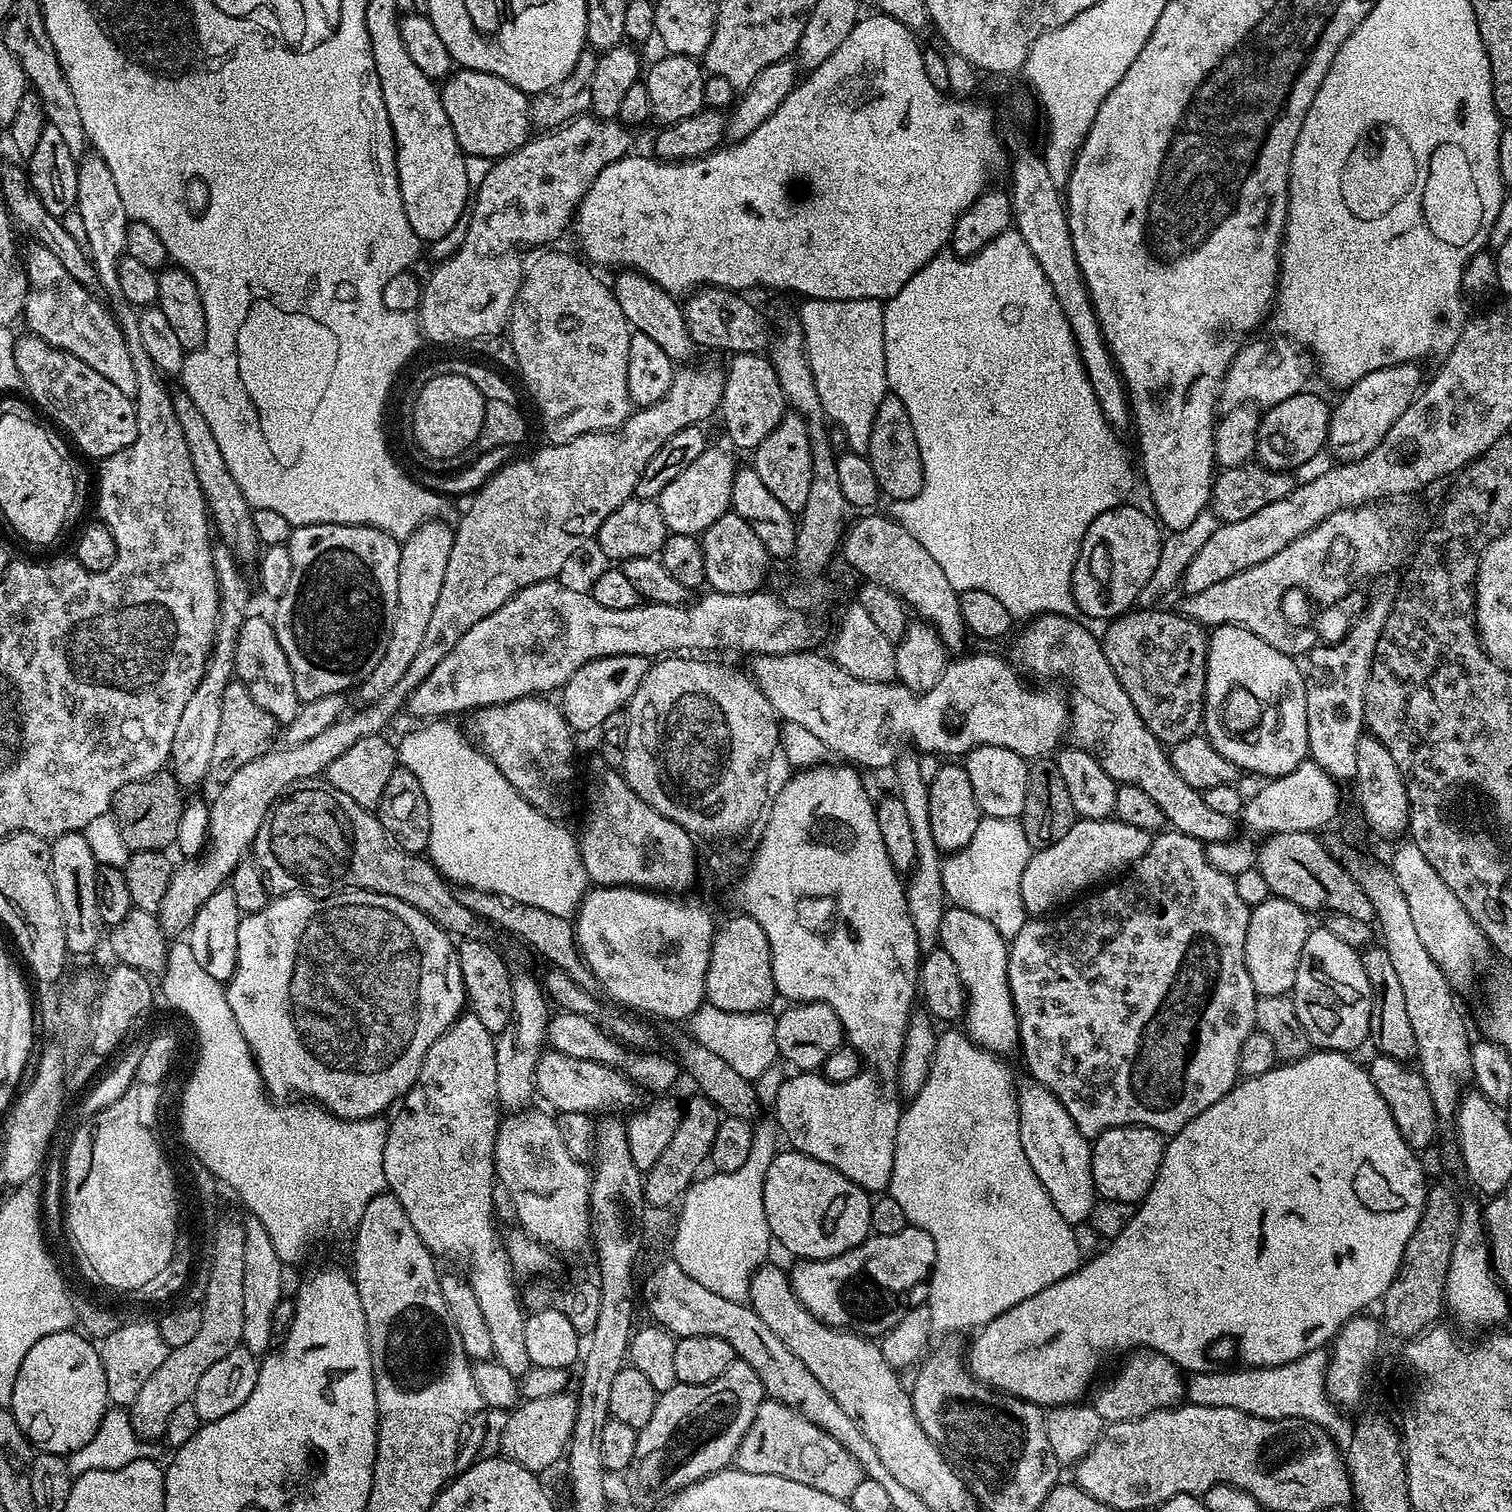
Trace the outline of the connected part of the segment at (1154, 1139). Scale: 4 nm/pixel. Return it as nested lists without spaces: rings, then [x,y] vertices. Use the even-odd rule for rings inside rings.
[[[1141,1124],[1111,1128],[1095,1137],[1092,1144],[1092,1173],[1097,1197],[1139,1205],[1150,1186],[1154,1186],[1158,1166],[1162,1166],[1165,1143],[1161,1133]]]

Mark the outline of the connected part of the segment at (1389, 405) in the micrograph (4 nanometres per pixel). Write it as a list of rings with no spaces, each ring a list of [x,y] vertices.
[[[1419,363],[1395,364],[1382,370],[1374,370],[1366,374],[1358,382],[1354,382],[1343,393],[1340,405],[1331,409],[1332,417],[1328,423],[1327,447],[1340,462],[1360,460],[1367,452],[1374,450],[1382,438],[1386,438],[1386,430],[1402,418],[1402,414],[1416,399],[1421,387]]]

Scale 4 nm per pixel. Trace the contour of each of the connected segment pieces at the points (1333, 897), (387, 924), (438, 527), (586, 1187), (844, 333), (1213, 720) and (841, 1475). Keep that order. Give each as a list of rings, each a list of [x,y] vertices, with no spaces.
[[[1287,832],[1274,834],[1263,841],[1264,845],[1255,853],[1254,866],[1262,874],[1262,878],[1266,878],[1266,886],[1270,886],[1272,896],[1286,898],[1294,902],[1294,906],[1303,908],[1309,914],[1315,914],[1319,908],[1328,908],[1324,910],[1338,916],[1371,921],[1374,917],[1374,906],[1370,906],[1370,898],[1366,898],[1362,886],[1354,882],[1350,873],[1332,855],[1329,845],[1327,843],[1324,845],[1318,837],[1316,832]]]
[[[304,890],[289,892],[287,896],[269,899],[262,910],[241,915],[237,934],[236,969],[226,981],[230,1014],[234,1014],[234,1022],[238,1022],[242,1038],[246,1038],[252,1055],[256,1057],[256,1069],[264,1079],[264,1087],[273,1098],[288,1098],[291,1092],[297,1092],[300,1095],[297,1097],[307,1098],[328,1109],[332,1115],[341,1116],[343,1120],[370,1120],[379,1117],[412,1089],[422,1066],[422,1058],[426,1058],[426,1050],[434,1046],[436,1039],[466,1008],[462,970],[458,966],[457,945],[453,937],[443,932],[429,916],[422,914],[422,910],[414,910],[414,906],[393,896],[367,890],[345,890],[323,898]]]
[[[443,519],[428,520],[409,534],[400,545],[398,558],[398,606],[392,623],[390,642],[386,642],[386,654],[382,662],[374,666],[374,674],[366,677],[358,686],[361,701],[371,702],[382,698],[386,690],[398,686],[402,674],[410,670],[410,662],[418,655],[422,637],[426,634],[438,594],[442,590],[442,578],[446,578],[446,562],[450,562],[450,550],[456,541],[453,525],[443,524]]]
[[[532,1111],[508,1112],[501,1119],[494,1146],[496,1179],[499,1187],[502,1186],[508,1191],[508,1196],[512,1199],[512,1208],[520,1219],[519,1227],[523,1231],[561,1257],[562,1255],[580,1256],[593,1247],[592,1219],[590,1218],[592,1177],[589,1169],[581,1161],[576,1160],[574,1154],[570,1154],[570,1150],[566,1150],[566,1142],[562,1142],[562,1134],[558,1134],[555,1119],[551,1115],[548,1117],[547,1111],[544,1111],[545,1113]]]
[[[805,299],[801,304],[798,319],[803,330],[804,351],[814,374],[824,415],[842,429],[849,451],[865,455],[878,406],[889,391],[883,301]]]
[[[1223,624],[1211,629],[1208,637],[1208,669],[1206,670],[1206,690],[1204,691],[1204,722],[1202,725],[1203,735],[1207,736],[1208,741],[1214,748],[1238,770],[1244,768],[1248,772],[1257,772],[1260,778],[1275,778],[1290,774],[1304,760],[1309,759],[1308,750],[1308,727],[1306,726],[1306,686],[1304,685],[1305,673],[1296,665],[1297,661],[1293,657],[1287,656],[1285,652],[1279,652],[1270,642],[1262,642],[1258,634],[1250,634],[1242,626],[1233,624]]]
[[[771,1398],[764,1399],[758,1406],[758,1414],[738,1446],[734,1464],[746,1470],[746,1474],[778,1474],[778,1478],[806,1482],[806,1486],[814,1486],[814,1490],[834,1494],[834,1498],[843,1500],[848,1500],[858,1482],[866,1478],[862,1466],[842,1442],[822,1430],[819,1424],[810,1422],[801,1412]]]

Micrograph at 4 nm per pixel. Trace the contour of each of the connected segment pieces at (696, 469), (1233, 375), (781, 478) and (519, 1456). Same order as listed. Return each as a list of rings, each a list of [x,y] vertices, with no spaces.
[[[705,447],[703,454],[694,458],[694,462],[690,462],[690,466],[686,466],[686,470],[682,470],[682,474],[678,474],[678,478],[674,478],[674,482],[670,482],[670,486],[666,486],[666,490],[662,490],[662,494],[658,498],[662,518],[666,522],[669,533],[677,532],[678,534],[699,537],[707,528],[714,526],[714,522],[718,522],[718,518],[722,518],[722,514],[730,511],[732,487],[737,467],[738,461],[726,449]]]
[[[1279,334],[1271,335],[1265,340],[1249,339],[1238,350],[1234,362],[1228,368],[1224,384],[1220,387],[1218,404],[1221,409],[1255,406],[1267,410],[1309,387],[1308,379],[1312,372],[1314,376],[1313,357],[1295,340]]]
[[[786,414],[762,438],[762,442],[751,453],[750,466],[762,478],[766,490],[786,506],[793,514],[798,514],[806,506],[806,498],[810,495],[812,481],[812,439],[808,433],[808,424],[795,414]]]
[[[571,1391],[550,1394],[550,1398],[534,1398],[517,1403],[507,1413],[508,1421],[500,1432],[499,1455],[505,1460],[518,1462],[526,1470],[544,1474],[547,1468],[563,1461],[566,1456],[568,1439],[572,1436],[572,1427],[576,1417],[576,1398]]]

